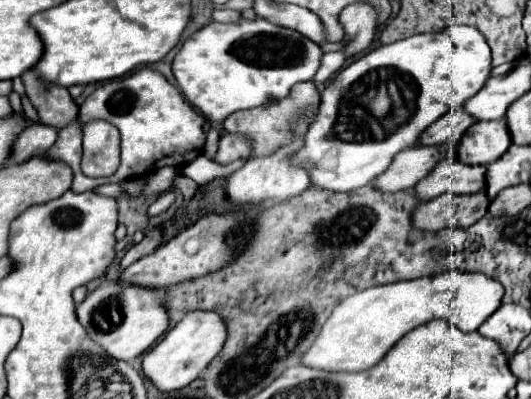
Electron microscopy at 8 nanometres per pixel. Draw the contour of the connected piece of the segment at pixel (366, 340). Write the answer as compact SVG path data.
M459 269L357 291L333 309L313 347L301 357L301 363L325 371L365 371L377 365L403 335L431 319L445 317L465 333L477 331L477 327L499 309L503 295L505 287L501 287L499 281L485 273Z

